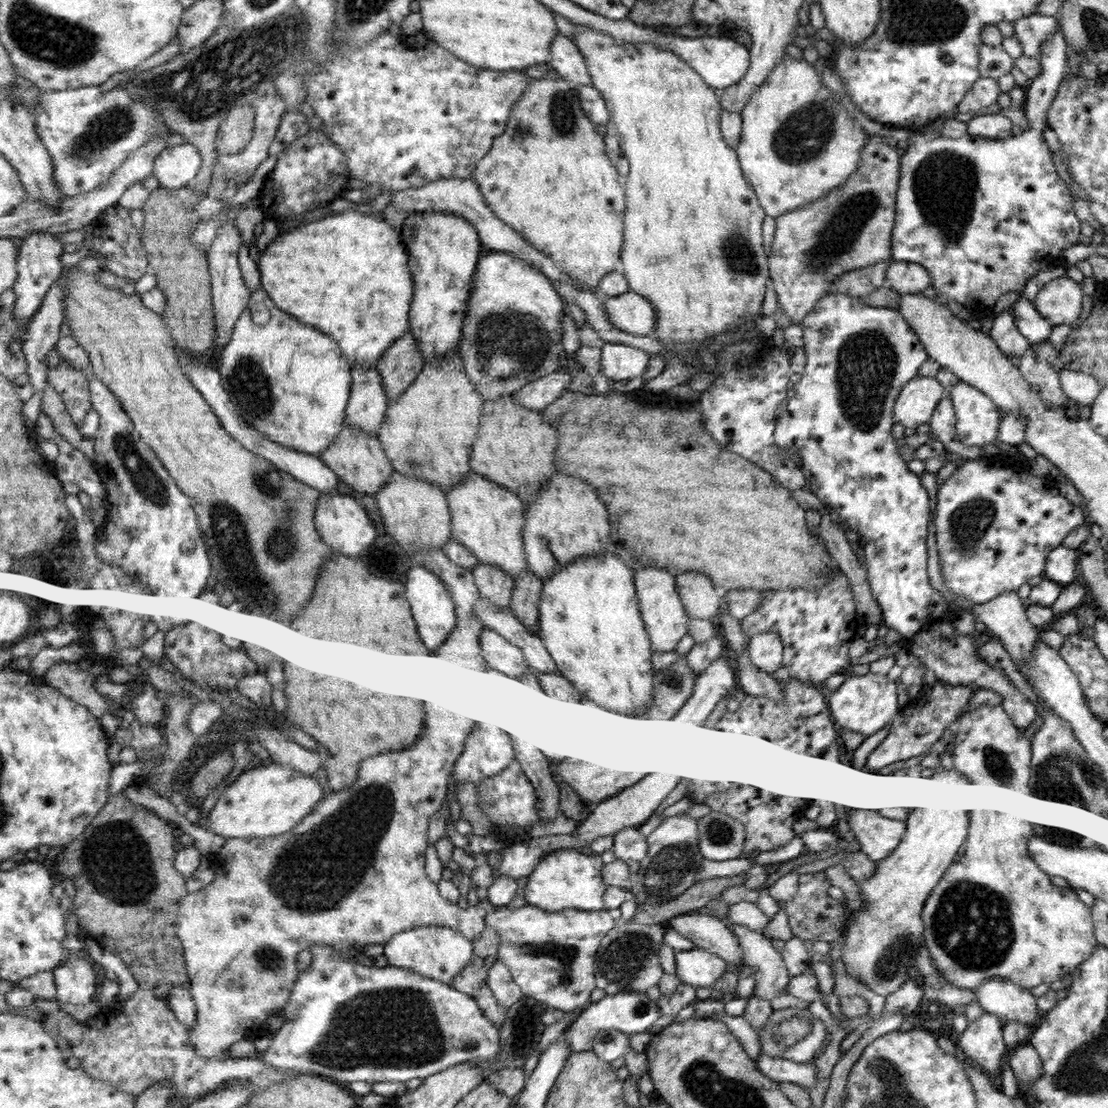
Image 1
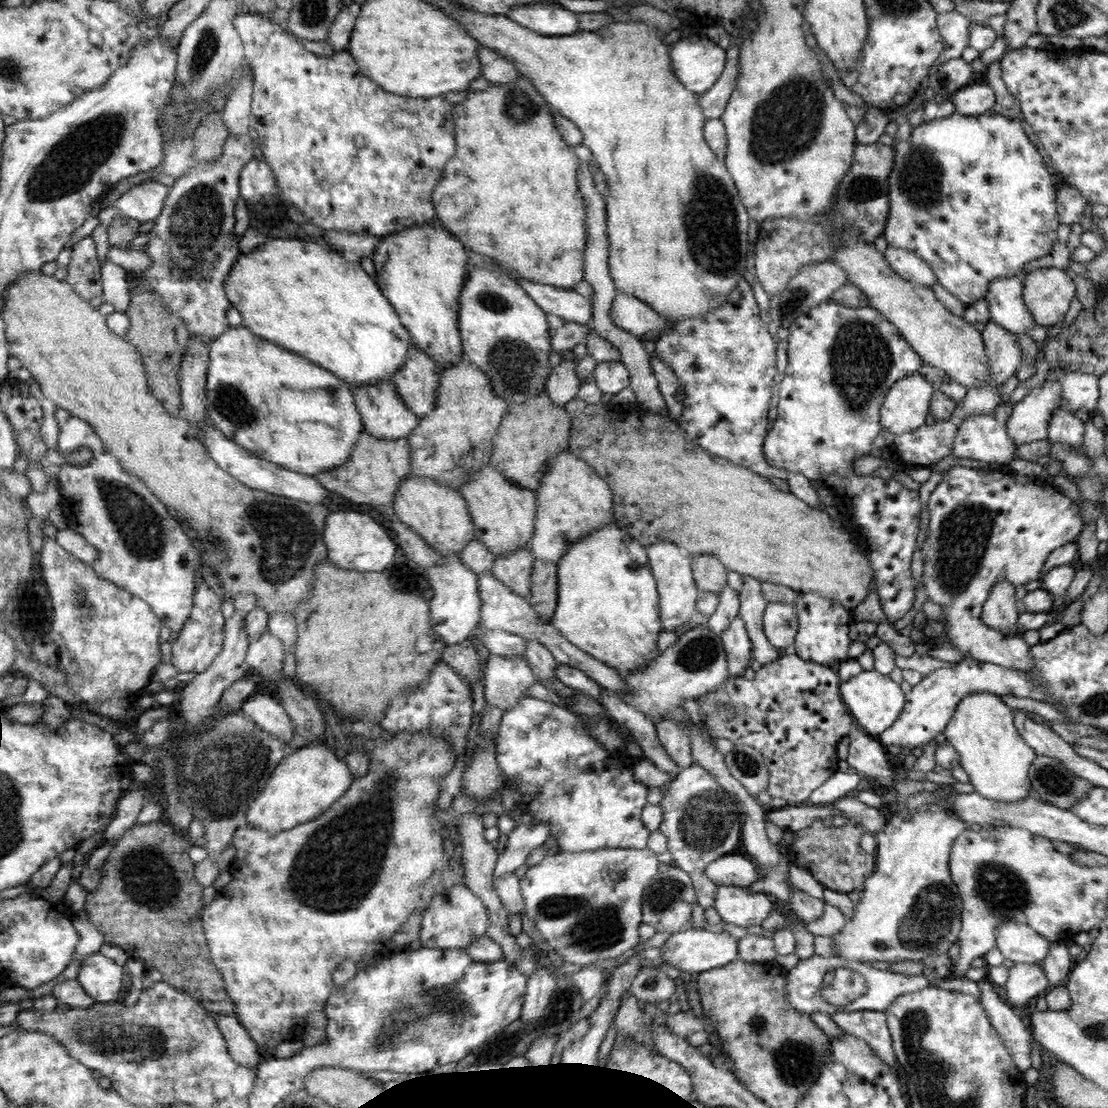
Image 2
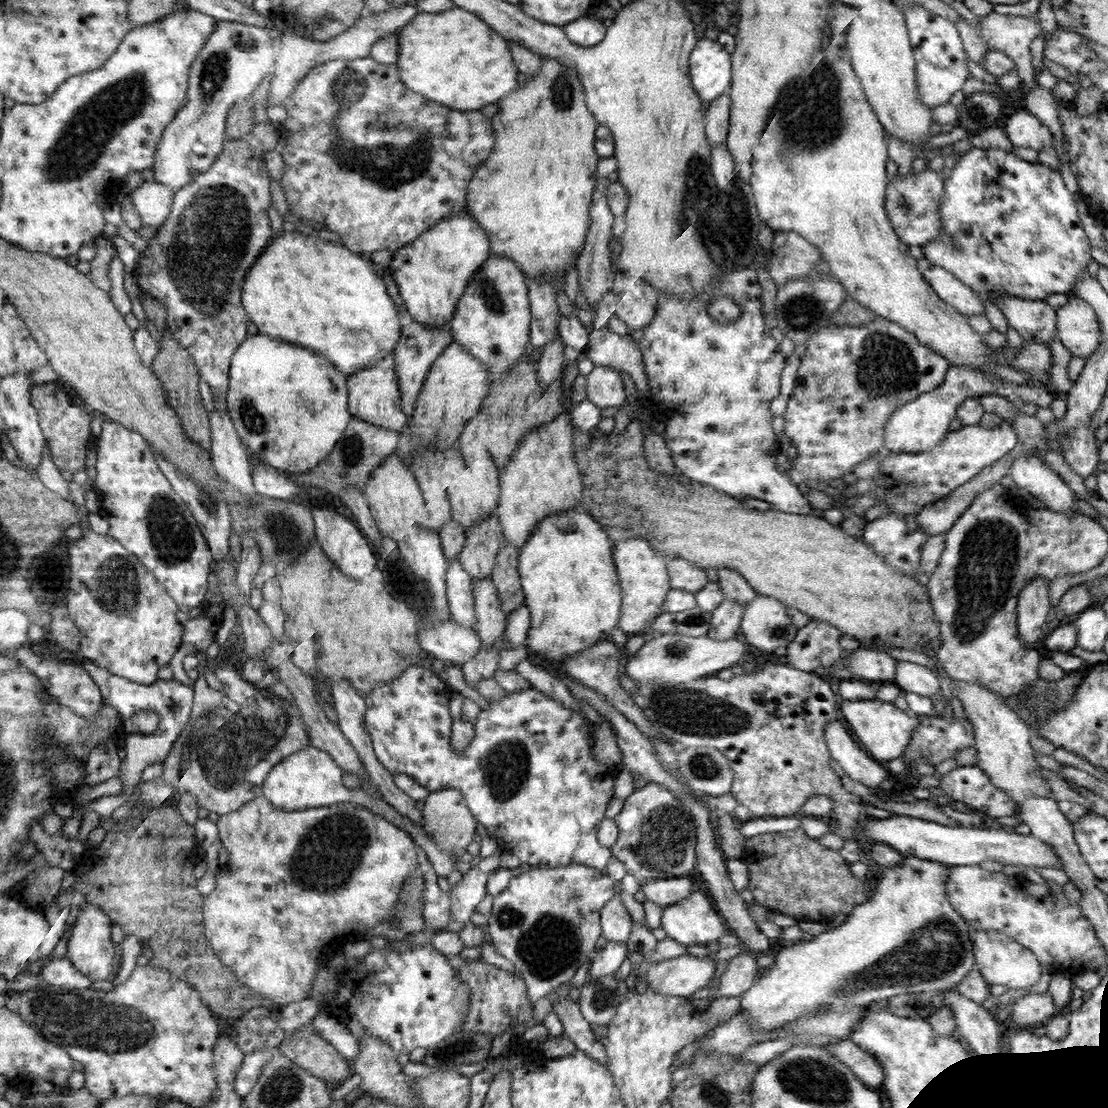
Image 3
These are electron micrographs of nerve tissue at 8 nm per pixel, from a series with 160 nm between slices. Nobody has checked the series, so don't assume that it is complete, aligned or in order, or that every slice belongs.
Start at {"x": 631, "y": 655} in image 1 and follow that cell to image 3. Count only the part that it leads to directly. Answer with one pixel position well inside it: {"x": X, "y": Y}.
{"x": 567, "y": 573}

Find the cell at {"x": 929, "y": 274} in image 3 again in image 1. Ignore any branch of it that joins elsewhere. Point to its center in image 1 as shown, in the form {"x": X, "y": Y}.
{"x": 904, "y": 278}

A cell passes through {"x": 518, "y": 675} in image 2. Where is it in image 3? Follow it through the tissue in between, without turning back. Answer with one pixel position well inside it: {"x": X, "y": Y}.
{"x": 486, "y": 665}

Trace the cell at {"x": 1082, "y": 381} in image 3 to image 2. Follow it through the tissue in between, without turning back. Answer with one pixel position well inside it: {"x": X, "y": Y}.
{"x": 1028, "y": 422}

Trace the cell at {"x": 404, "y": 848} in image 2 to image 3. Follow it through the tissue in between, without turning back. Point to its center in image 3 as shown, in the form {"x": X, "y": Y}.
{"x": 294, "y": 885}

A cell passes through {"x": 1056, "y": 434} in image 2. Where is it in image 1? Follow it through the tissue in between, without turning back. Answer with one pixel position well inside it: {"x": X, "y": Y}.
{"x": 1038, "y": 372}

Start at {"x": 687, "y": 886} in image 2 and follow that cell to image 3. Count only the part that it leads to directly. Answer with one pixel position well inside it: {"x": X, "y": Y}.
{"x": 615, "y": 924}

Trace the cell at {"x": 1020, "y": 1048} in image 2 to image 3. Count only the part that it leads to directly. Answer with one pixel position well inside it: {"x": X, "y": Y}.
{"x": 977, "y": 1025}

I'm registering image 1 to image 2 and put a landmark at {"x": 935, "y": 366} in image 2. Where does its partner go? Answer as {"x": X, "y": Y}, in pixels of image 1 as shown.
{"x": 941, "y": 362}

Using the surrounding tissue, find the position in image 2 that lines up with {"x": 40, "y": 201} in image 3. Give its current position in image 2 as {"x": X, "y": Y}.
{"x": 31, "y": 211}

